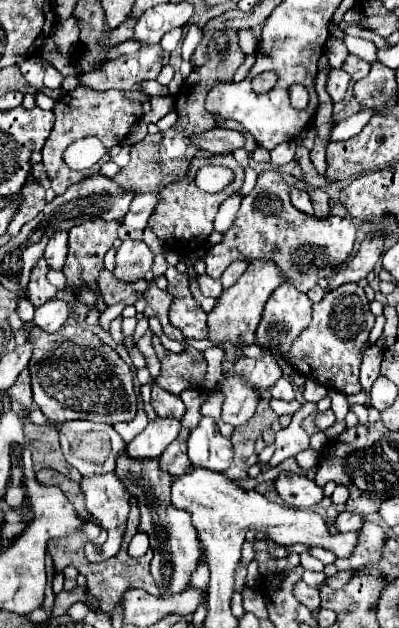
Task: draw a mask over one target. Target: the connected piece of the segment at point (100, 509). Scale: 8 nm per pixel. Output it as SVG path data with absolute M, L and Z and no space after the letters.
M104 474L100 478L82 478L80 488L82 488L82 494L86 498L86 510L90 512L90 516L98 524L102 524L102 528L108 534L106 542L100 548L92 542L86 542L86 546L84 546L86 558L90 562L106 562L108 558L112 558L120 550L120 542L122 542L124 530L126 530L126 520L128 520L128 514L130 514L130 498L132 496L128 494L128 490L124 488L124 484L120 482L120 478L116 474Z

